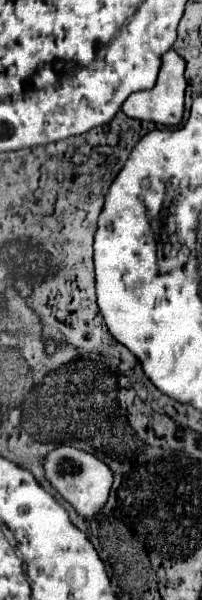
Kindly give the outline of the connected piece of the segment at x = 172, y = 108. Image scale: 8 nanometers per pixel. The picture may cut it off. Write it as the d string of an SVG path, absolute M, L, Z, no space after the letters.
M168 50L162 56L162 68L160 68L156 86L152 90L130 94L128 100L122 104L122 112L136 120L148 120L148 122L164 124L164 126L178 126L184 116L184 90L186 90L184 68L186 68L184 58L180 58L180 54L176 54L176 50Z

